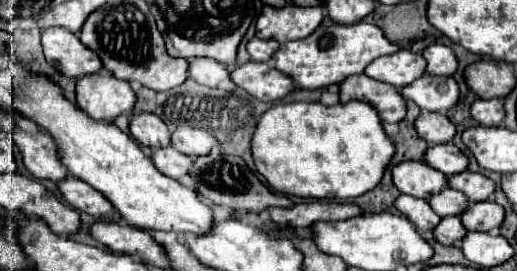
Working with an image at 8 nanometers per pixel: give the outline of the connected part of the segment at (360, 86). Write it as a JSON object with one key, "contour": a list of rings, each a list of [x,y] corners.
{"contour":[[[365,74],[349,76],[349,80],[341,82],[341,102],[349,100],[371,104],[385,122],[401,122],[407,112],[407,104],[395,86],[377,82]]]}

